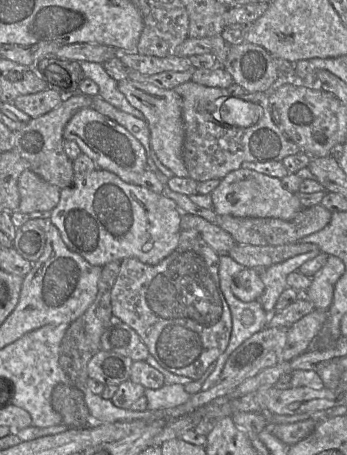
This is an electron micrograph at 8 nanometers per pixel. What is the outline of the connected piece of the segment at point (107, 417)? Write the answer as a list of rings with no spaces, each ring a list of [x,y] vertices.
[[[74,383],[74,385],[84,393],[85,403],[95,422],[114,423],[147,419],[152,414],[152,411],[148,409],[145,411],[133,411],[119,408],[111,400],[104,399],[102,396],[92,393],[86,384]]]

